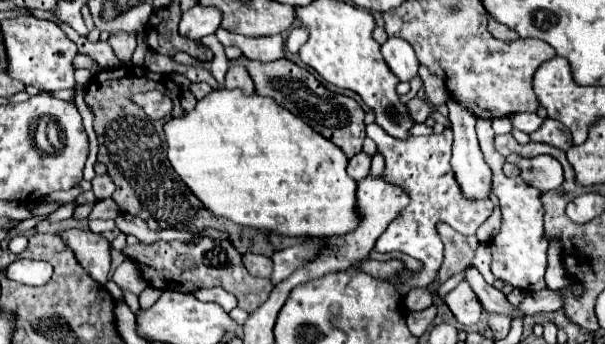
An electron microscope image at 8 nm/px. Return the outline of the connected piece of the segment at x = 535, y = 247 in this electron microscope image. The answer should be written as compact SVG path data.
M487 155L487 163L493 169L493 193L497 195L499 203L501 203L501 213L503 213L503 221L501 221L501 231L499 235L489 243L493 261L491 261L491 271L495 275L495 279L507 281L513 287L519 287L523 291L541 291L545 289L545 269L547 269L547 247L549 243L543 237L543 207L539 201L539 191L529 187L521 177L505 177L501 167L503 167L503 157L495 157L491 159Z

